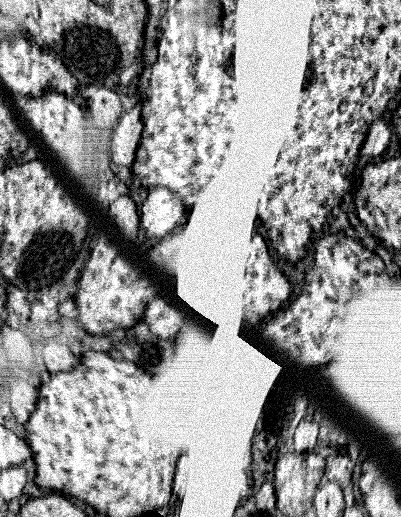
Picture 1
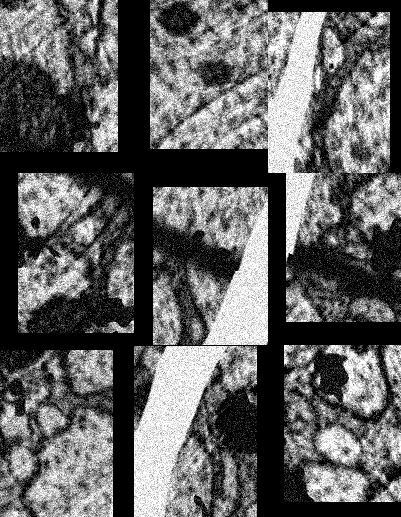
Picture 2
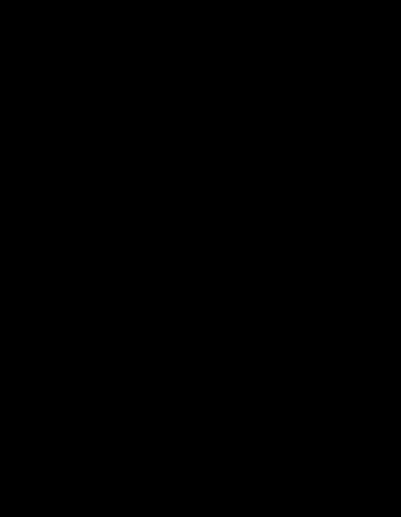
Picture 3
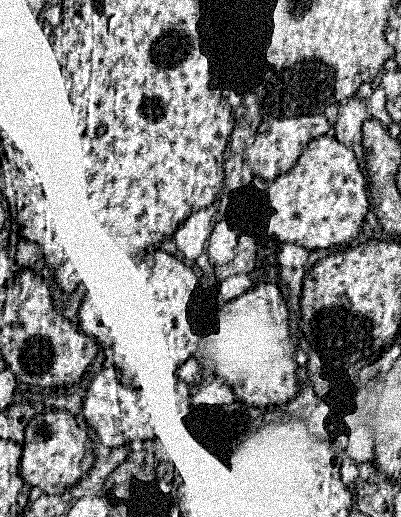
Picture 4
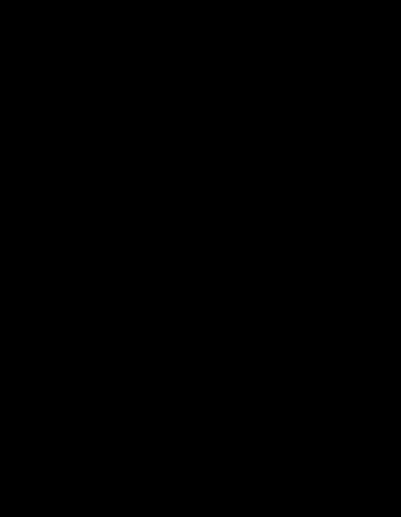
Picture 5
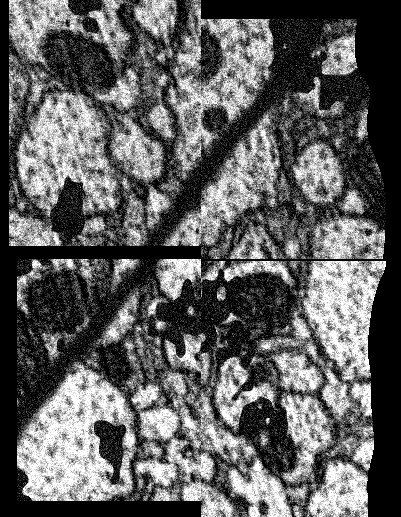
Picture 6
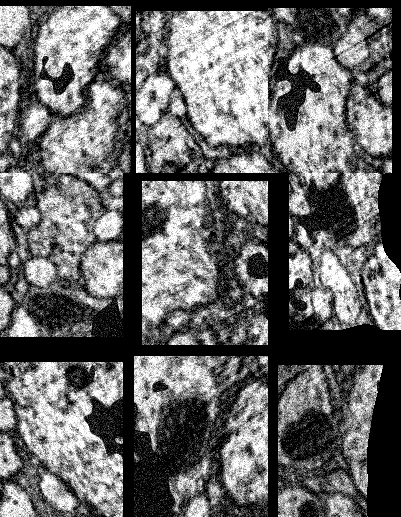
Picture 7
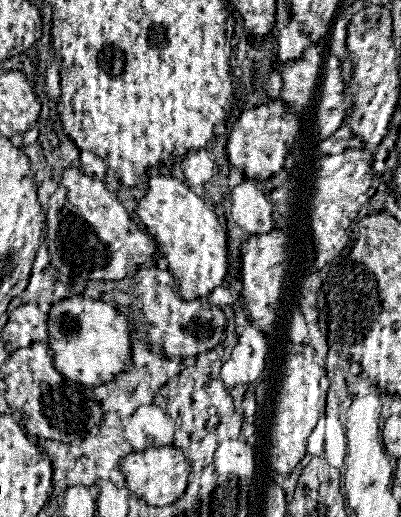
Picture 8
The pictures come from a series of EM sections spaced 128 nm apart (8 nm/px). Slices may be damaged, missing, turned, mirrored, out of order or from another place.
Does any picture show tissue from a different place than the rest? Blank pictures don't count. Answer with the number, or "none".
none

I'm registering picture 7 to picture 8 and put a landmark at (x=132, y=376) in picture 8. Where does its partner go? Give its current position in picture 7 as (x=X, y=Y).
(x=293, y=174)

